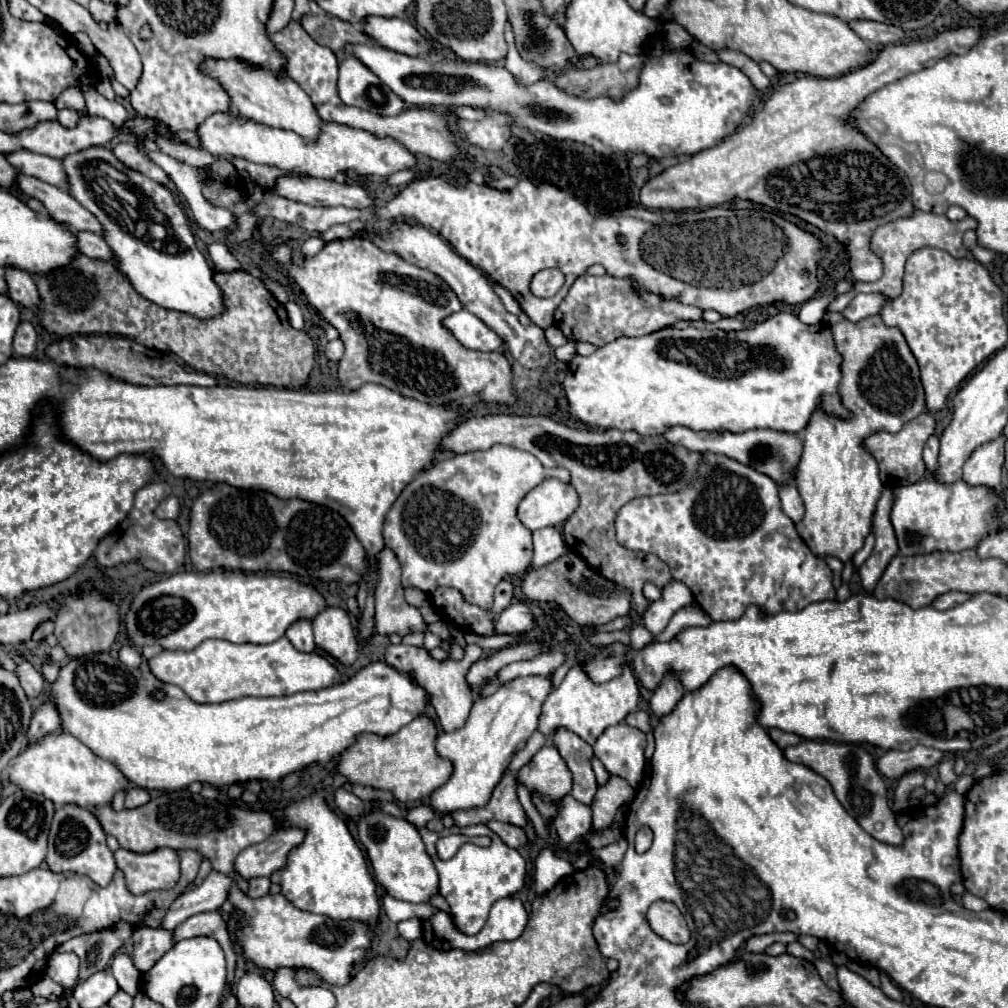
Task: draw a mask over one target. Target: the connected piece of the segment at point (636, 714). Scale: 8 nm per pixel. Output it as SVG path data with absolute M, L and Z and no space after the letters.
M634 710L634 712L630 712L630 714L626 716L626 722L628 722L630 726L634 726L634 728L640 728L642 732L652 730L652 718L650 718L650 714L648 714L648 712Z

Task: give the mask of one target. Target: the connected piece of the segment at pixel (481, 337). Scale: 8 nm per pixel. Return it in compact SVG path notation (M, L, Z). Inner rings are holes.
M460 310L456 314L450 314L444 320L444 326L448 330L452 330L456 340L470 350L494 352L504 344L504 340L492 328L488 328L478 316L470 314L468 310Z

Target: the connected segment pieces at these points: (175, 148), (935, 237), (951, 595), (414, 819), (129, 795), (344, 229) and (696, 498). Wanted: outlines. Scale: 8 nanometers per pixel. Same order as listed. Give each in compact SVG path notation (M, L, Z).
M156 138L156 144L158 148L172 156L174 160L178 162L184 162L184 164L190 164L190 166L196 166L196 168L202 168L202 166L210 166L214 162L212 156L208 156L204 150L198 150L198 148L192 148L192 146L184 146L184 144L172 144L172 142L166 142L164 138Z
M916 210L916 214L910 216L910 218L900 218L900 220L894 220L894 222L888 222L888 224L876 228L876 232L872 234L872 250L874 250L874 252L882 258L882 262L884 262L884 276L882 276L880 280L868 282L868 284L866 284L866 282L856 282L856 280L852 280L852 282L854 282L854 290L848 292L848 294L842 294L842 296L838 296L834 302L830 302L828 310L842 312L842 310L848 306L848 302L850 302L856 294L860 294L860 292L864 292L864 294L884 294L884 296L888 296L890 300L894 300L894 298L900 296L900 294L892 294L892 284L898 286L898 284L902 282L904 262L906 262L906 258L908 258L914 250L924 248L924 246L932 246L932 248L938 248L938 250L948 252L948 254L954 256L954 258L964 258L964 256L968 254L968 250L962 246L962 236L964 236L964 232L966 232L968 228L974 228L974 226L976 226L976 222L974 222L972 218L966 218L966 220L962 220L962 222L950 222L946 216L938 216L938 214L930 214L930 212Z
M948 592L948 594L944 594L944 596L938 596L934 602L932 602L932 606L936 608L936 610L948 610L948 608L952 608L952 606L958 606L958 604L962 604L962 602L966 602L970 596L966 594L966 592Z
M422 804L411 809L405 816L405 819L419 829L436 817L443 818L442 815L436 814L428 804Z
M134 786L134 788L130 788L126 792L126 804L124 804L124 808L132 810L132 808L138 808L138 806L144 806L148 800L150 800L150 794L144 788L136 788Z
M336 224L332 228L328 228L328 232L322 234L322 238L326 242L334 242L334 240L344 240L344 238L352 238L354 236L354 230L350 226L344 226L344 224Z
M702 454L700 472L696 472L696 480L692 480L684 492L630 500L616 516L616 536L624 548L656 554L666 562L672 578L692 590L694 600L712 620L738 620L750 604L756 604L762 614L772 616L782 610L796 612L804 608L804 604L834 600L836 596L832 570L824 558L810 552L810 548L800 540L794 522L782 512L776 482L756 472L752 466L740 464L722 454Z

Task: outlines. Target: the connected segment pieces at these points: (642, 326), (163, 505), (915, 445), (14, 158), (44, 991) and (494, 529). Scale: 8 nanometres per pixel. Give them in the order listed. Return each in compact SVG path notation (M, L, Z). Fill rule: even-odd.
M582 274L570 288L568 296L560 302L554 314L554 324L564 332L566 338L576 342L590 342L604 346L620 336L644 336L656 332L676 320L700 320L702 310L684 306L676 300L662 300L656 294L642 294L632 288L628 280Z
M168 496L166 500L160 502L160 506L156 508L156 516L158 518L176 518L180 512L180 502L176 496Z
M922 412L914 420L906 422L900 432L892 434L892 432L882 430L882 432L874 432L868 438L864 438L864 448L878 462L880 480L884 486L892 488L892 486L902 486L902 484L914 484L926 476L926 466L922 460L922 448L924 448L924 444L926 444L928 436L932 434L934 428L936 428L934 416L930 412Z
M18 150L18 152L8 152L6 160L22 174L34 176L42 182L48 182L56 188L68 188L66 184L66 174L62 170L62 162L50 156L40 156L28 150Z
M44 978L44 980L40 980L38 984L34 984L32 988L32 994L34 996L44 996L44 998L48 998L50 994L56 994L56 996L66 996L66 992L68 992L68 988L64 988L62 984L58 984L58 982L52 982L50 978Z
M496 444L492 446L490 450L478 450L478 452L466 452L466 454L456 454L452 458L446 458L446 460L440 460L436 462L432 468L424 470L422 474L418 474L418 478L414 478L404 490L402 494L398 496L398 500L394 502L394 506L390 508L386 520L384 520L384 544L388 544L400 564L402 564L402 586L404 588L418 588L426 594L432 594L436 588L444 586L444 588L456 588L460 590L460 594L464 596L466 602L474 604L474 606L480 606L484 610L490 610L492 604L494 604L494 588L496 584L506 576L506 574L512 574L512 576L524 576L530 568L530 562L532 562L532 532L518 520L518 504L520 500L536 486L540 484L540 480L544 478L558 478L558 480L564 480L568 482L570 480L570 472L566 468L544 468L540 464L540 460L536 456L532 456L530 452L524 452L524 450L518 450L518 448L512 448L512 446L502 446L502 444Z

